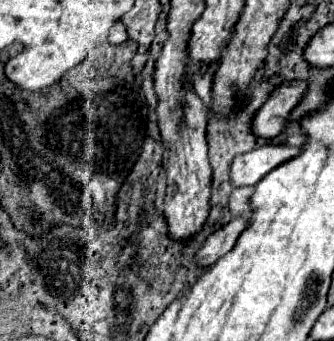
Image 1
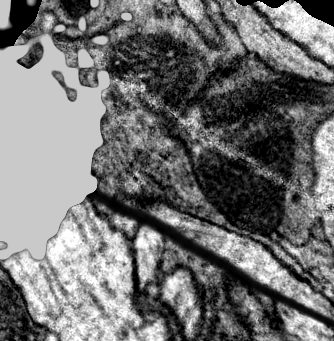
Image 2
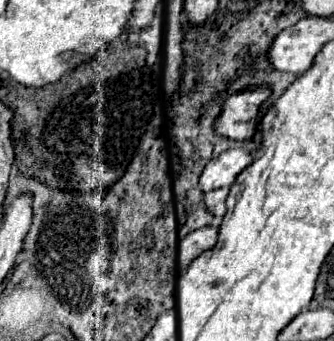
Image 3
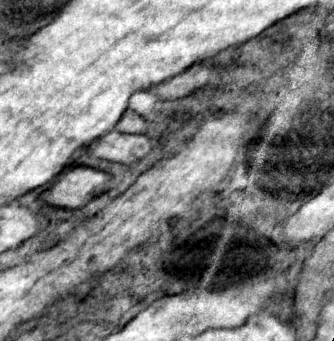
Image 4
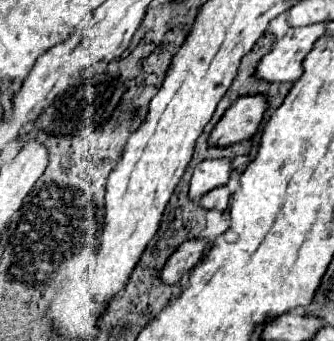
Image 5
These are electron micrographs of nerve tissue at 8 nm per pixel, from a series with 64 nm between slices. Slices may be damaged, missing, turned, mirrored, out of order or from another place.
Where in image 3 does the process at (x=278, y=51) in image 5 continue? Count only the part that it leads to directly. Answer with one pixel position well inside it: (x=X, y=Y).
(x=293, y=52)

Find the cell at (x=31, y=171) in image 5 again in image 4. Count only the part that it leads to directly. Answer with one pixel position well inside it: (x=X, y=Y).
(x=323, y=211)

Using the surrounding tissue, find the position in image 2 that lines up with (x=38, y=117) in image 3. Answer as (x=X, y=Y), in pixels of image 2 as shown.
(x=293, y=113)

